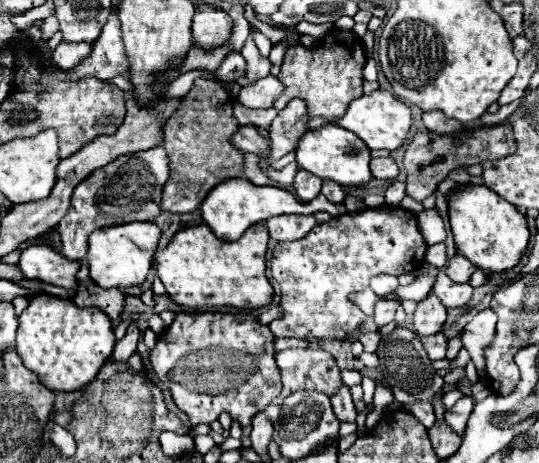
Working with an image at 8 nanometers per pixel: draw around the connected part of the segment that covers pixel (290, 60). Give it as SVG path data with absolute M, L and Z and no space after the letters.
M341 31L339 35L325 37L325 43L315 47L295 45L287 49L279 81L285 85L285 91L273 103L277 111L281 111L293 97L301 97L307 103L309 117L323 117L327 121L337 121L345 115L347 105L363 95L363 67L365 67L365 51L363 43L352 31Z

